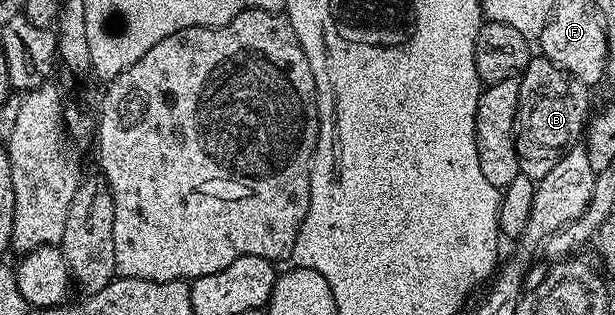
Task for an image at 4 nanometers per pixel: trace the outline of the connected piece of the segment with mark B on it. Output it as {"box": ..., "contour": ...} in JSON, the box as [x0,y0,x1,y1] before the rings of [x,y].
{"box":[514,57,591,181],"contour":[[[545,57],[531,58],[523,68],[518,85],[518,108],[514,122],[514,148],[518,151],[518,170],[533,181],[544,178],[552,165],[564,157],[583,138],[591,112],[587,84],[562,71]]]}

